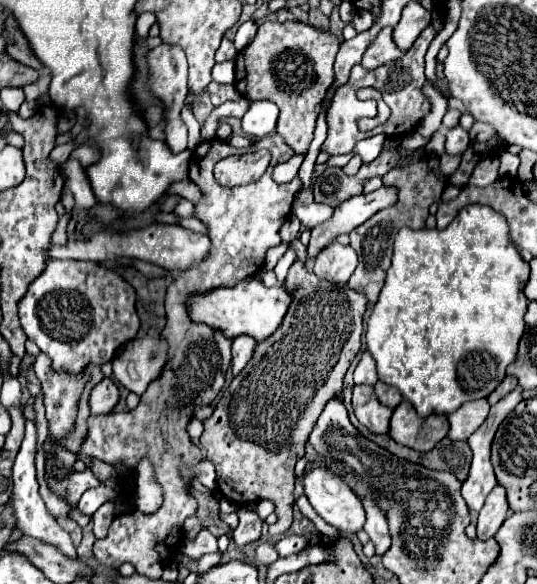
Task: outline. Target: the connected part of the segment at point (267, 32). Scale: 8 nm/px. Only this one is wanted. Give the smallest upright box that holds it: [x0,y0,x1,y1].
[235,21,339,153]

